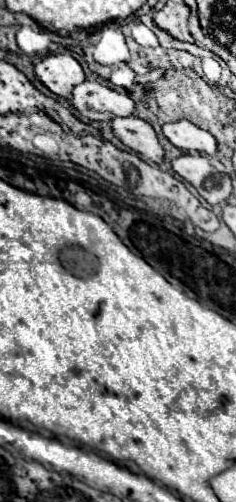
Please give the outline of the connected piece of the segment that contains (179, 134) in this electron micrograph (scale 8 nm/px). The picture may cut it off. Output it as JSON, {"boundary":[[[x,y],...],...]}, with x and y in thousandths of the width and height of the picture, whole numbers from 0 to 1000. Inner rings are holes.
{"boundary":[[[742,241],[742,245],[691,245],[691,269],[767,301],[809,305],[869,305],[903,309],[919,301],[919,281],[894,265],[843,257],[835,249],[801,241]]]}

